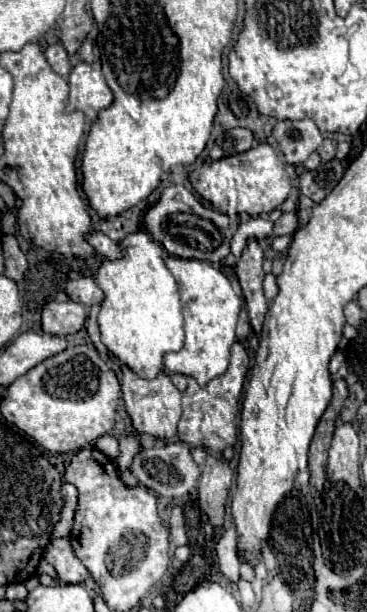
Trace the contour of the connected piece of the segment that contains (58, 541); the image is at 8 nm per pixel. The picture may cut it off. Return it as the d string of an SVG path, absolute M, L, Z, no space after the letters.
M55 538L45 552L45 560L51 566L55 566L59 580L63 584L81 584L89 576L87 568L75 556L75 552L69 544L69 538Z

